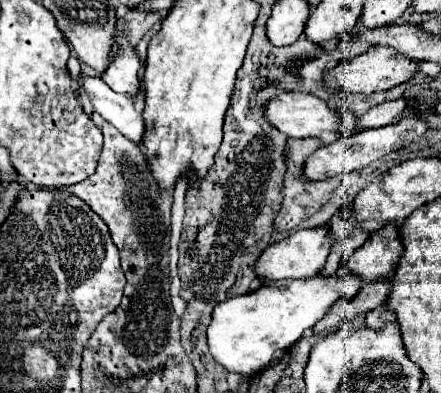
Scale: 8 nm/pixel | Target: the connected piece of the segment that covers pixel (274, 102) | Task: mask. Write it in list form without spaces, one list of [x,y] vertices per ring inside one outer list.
[[[282,93],[278,97],[272,97],[264,105],[264,119],[282,131],[288,137],[320,137],[322,131],[342,131],[344,135],[352,135],[356,127],[356,119],[352,115],[346,115],[344,121],[336,115],[334,109],[330,109],[324,101],[310,93]]]

